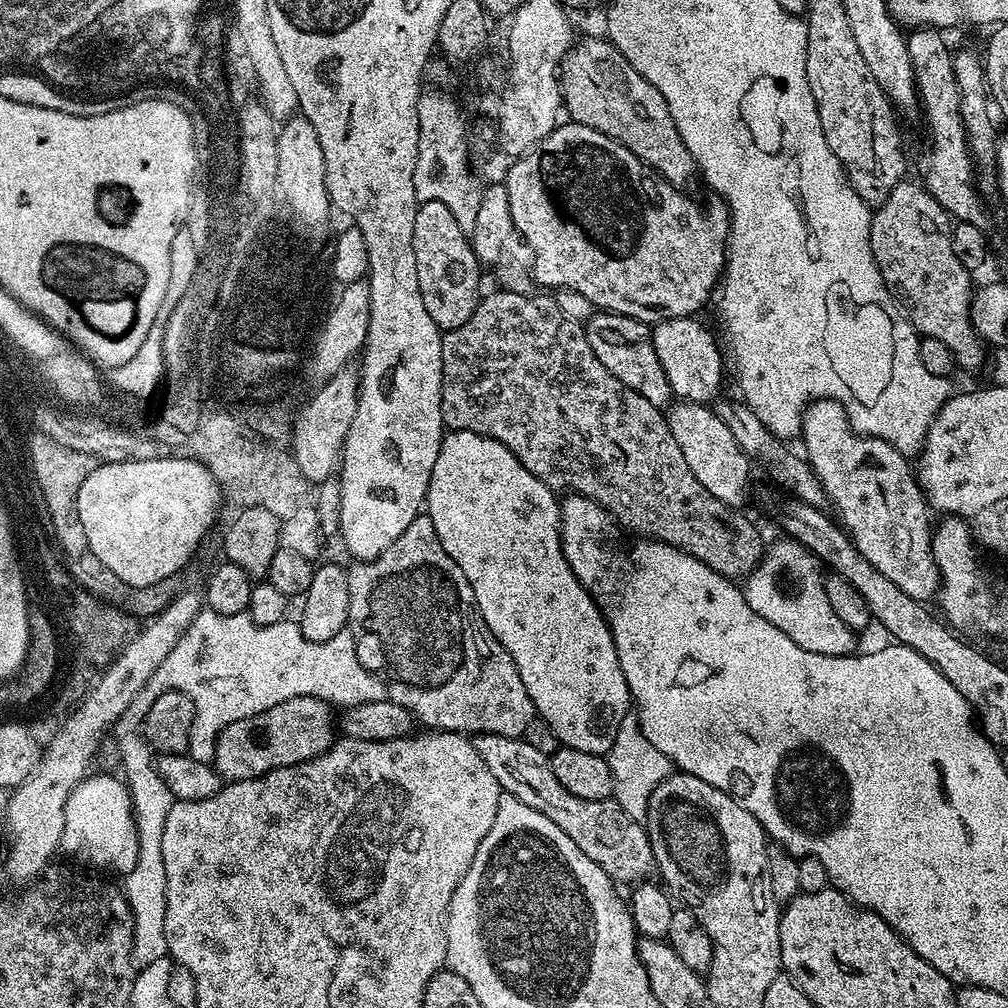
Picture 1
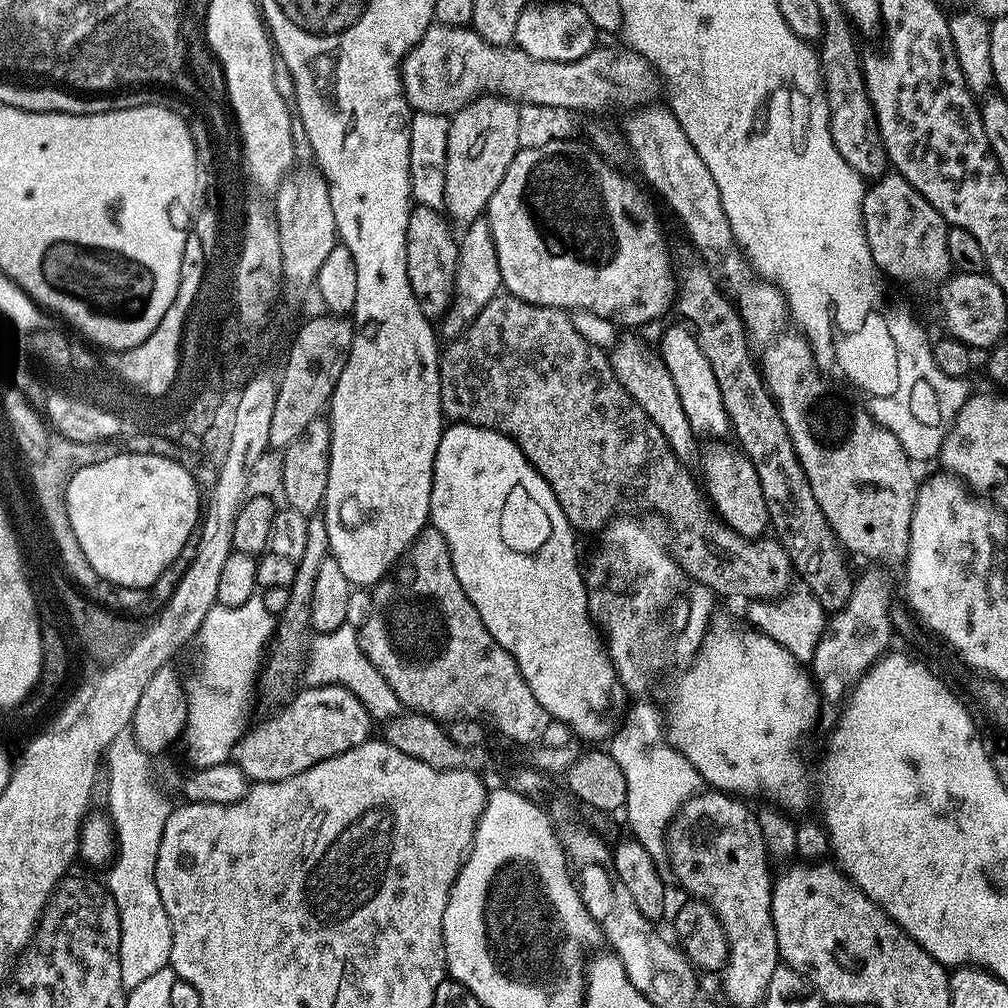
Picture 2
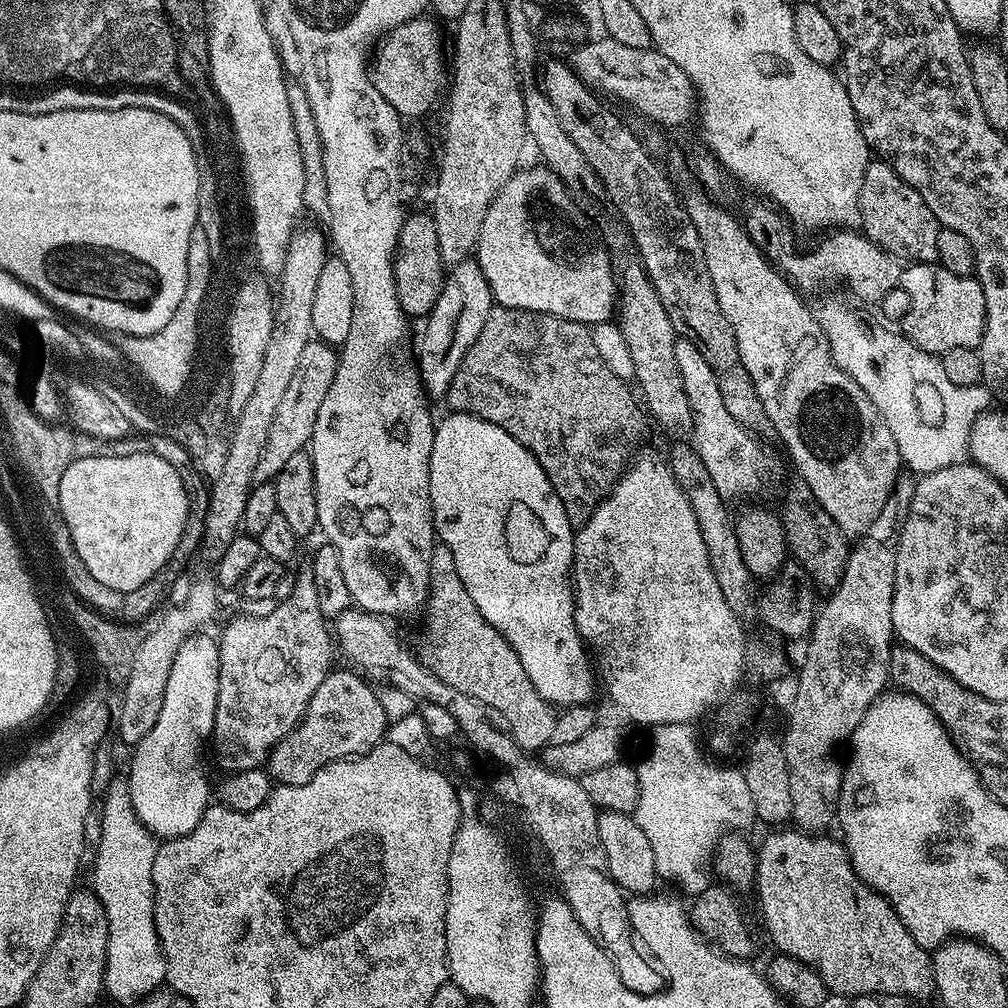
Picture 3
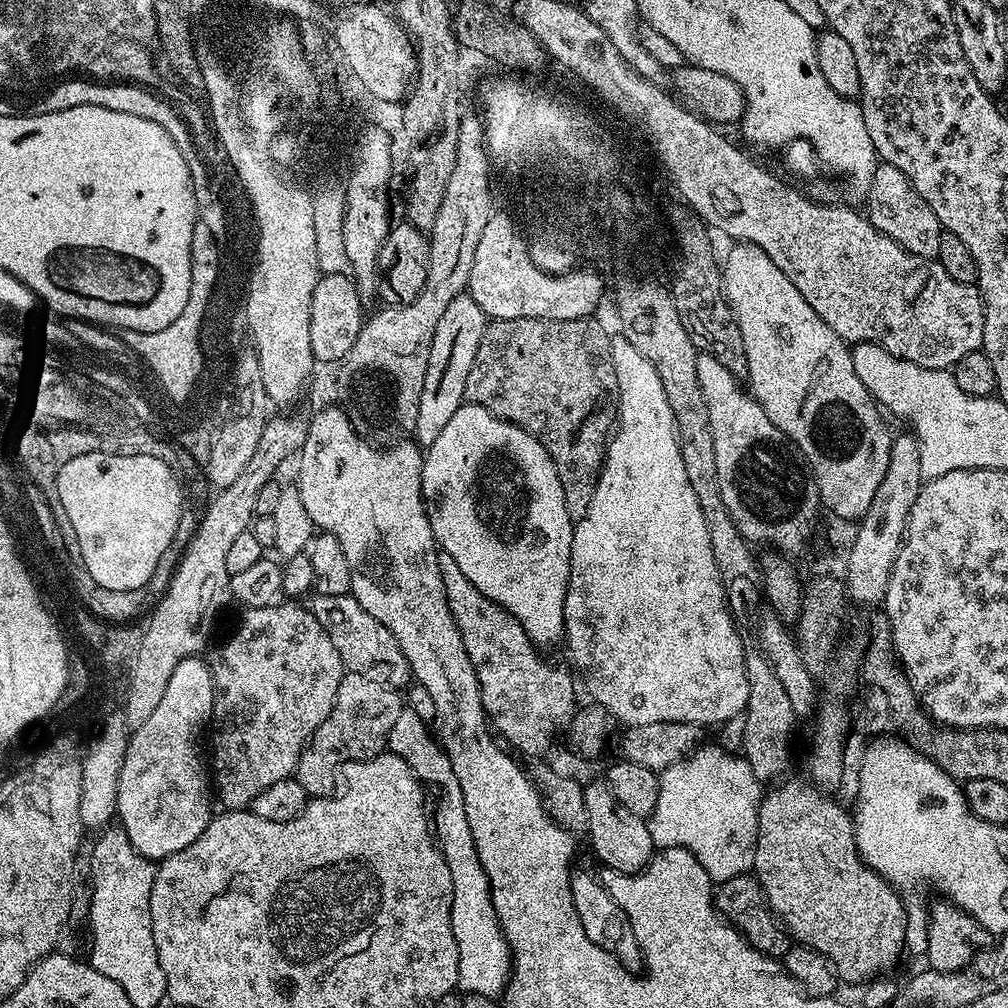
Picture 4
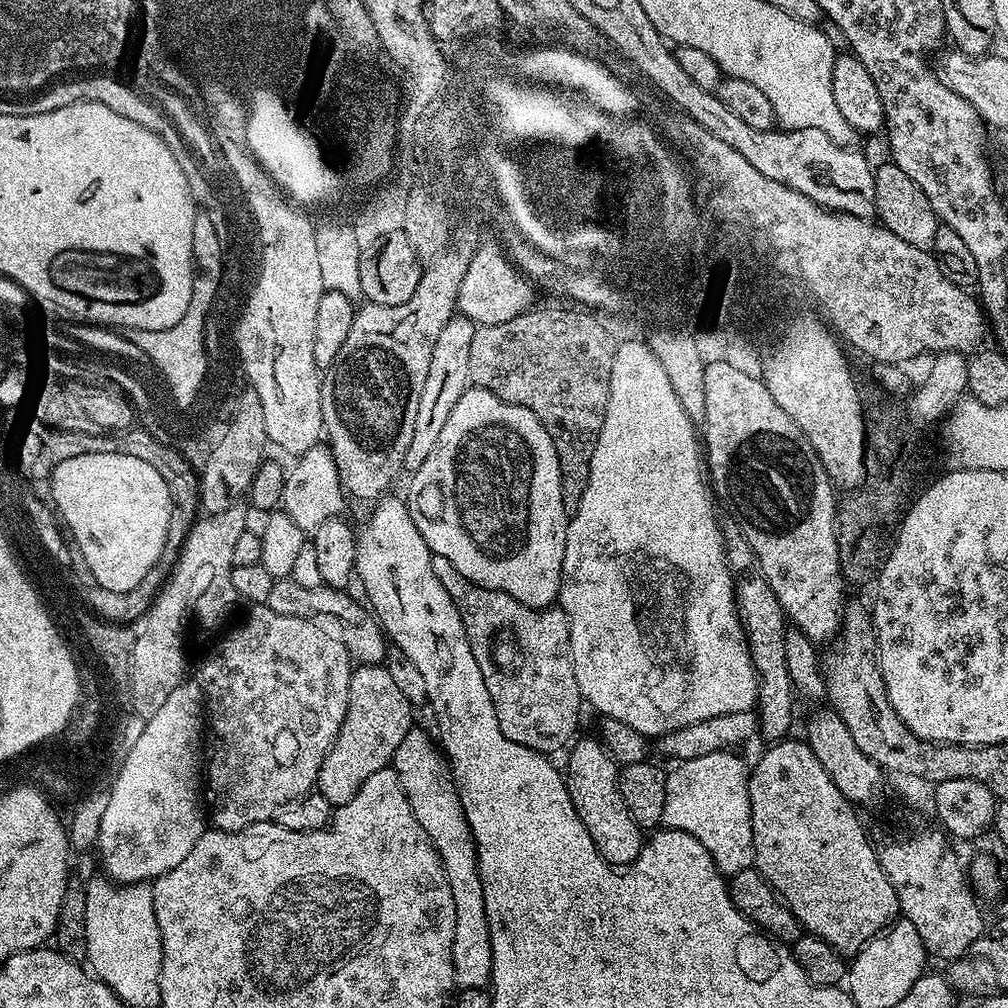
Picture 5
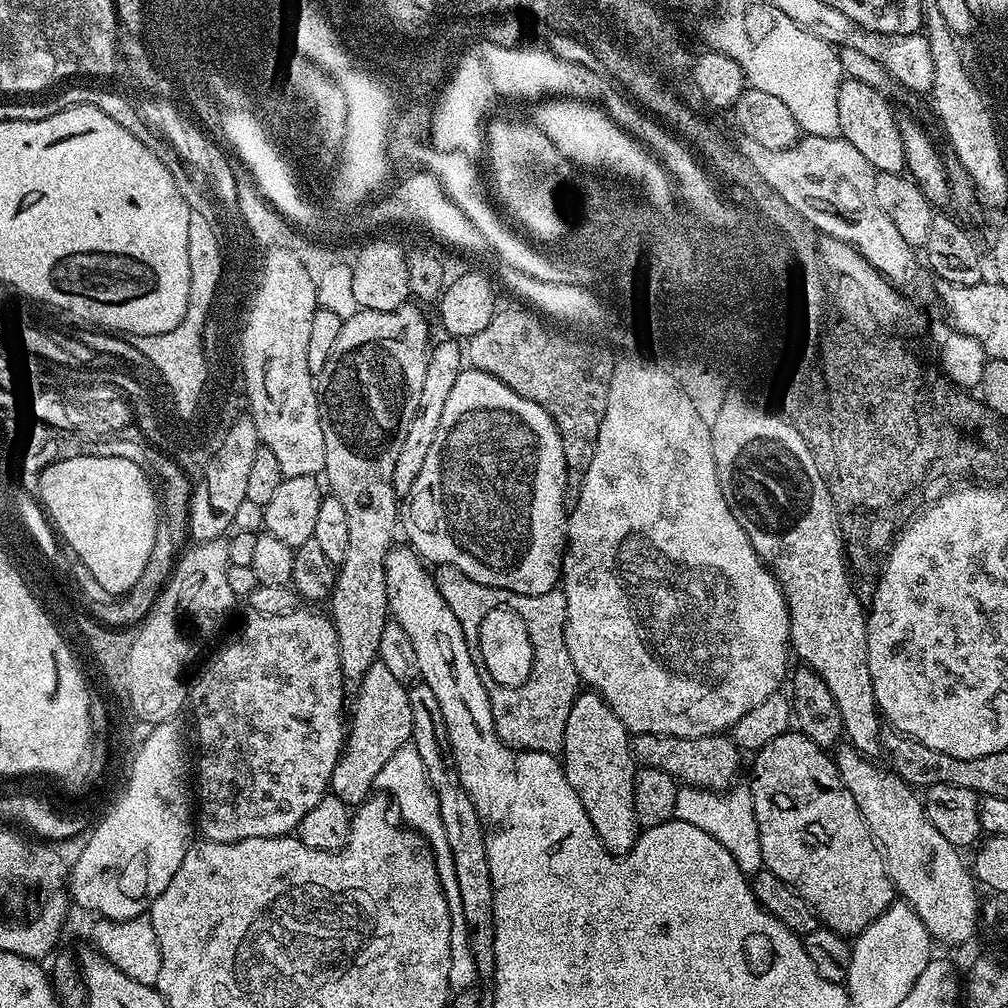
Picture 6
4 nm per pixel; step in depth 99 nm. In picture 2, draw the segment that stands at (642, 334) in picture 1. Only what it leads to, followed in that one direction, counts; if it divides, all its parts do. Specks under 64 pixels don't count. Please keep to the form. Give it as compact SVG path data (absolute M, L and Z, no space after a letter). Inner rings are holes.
M624 334L617 339L610 349L612 369L622 382L622 386L642 406L642 410L648 415L649 420L662 430L670 450L679 458L680 463L688 466L697 459L698 437L695 430L690 426L690 418L686 418L686 410L682 410L682 402L678 399L678 389L674 386L674 378L670 378L670 370L660 361L659 355L652 352L636 337L636 334Z

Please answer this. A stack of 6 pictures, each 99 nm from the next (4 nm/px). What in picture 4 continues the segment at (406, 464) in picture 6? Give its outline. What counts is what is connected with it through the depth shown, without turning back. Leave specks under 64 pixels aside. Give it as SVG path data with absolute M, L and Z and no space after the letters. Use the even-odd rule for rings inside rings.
M465 294L454 298L454 302L446 306L446 314L442 314L438 326L434 326L434 342L430 342L430 362L426 362L426 378L422 381L422 398L418 402L414 429L415 443L421 449L427 450L432 445L434 438L442 434L446 422L450 422L461 404L465 403L466 377L470 375L470 366L474 366L474 358L489 319L482 306L478 306L472 296Z

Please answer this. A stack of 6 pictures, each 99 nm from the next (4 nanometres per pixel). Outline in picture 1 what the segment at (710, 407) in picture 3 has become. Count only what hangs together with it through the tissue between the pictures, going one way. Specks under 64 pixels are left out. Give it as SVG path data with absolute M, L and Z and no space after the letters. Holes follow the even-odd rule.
M690 316L661 320L652 328L652 341L658 354L658 362L662 362L662 370L666 370L666 378L672 387L673 397L688 400L692 404L707 405L717 399L716 391L719 390L720 379L724 376L726 360L717 337L715 340L708 333L707 326L699 324L698 321L699 319Z

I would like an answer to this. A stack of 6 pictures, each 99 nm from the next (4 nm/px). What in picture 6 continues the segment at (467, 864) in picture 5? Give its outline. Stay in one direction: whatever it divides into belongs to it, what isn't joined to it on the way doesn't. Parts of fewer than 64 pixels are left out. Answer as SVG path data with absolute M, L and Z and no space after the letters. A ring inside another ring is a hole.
M411 742L398 746L394 755L386 761L386 766L376 779L376 788L390 797L399 819L411 831L424 837L431 853L436 857L436 869L450 906L450 974L448 987L452 990L473 987L477 983L476 963L468 941L466 918L462 914L462 894L458 891L458 878L454 874L454 858L450 858L450 846L446 842L446 830L442 830L442 814L438 814L438 798L428 781L426 766L422 766L422 757Z

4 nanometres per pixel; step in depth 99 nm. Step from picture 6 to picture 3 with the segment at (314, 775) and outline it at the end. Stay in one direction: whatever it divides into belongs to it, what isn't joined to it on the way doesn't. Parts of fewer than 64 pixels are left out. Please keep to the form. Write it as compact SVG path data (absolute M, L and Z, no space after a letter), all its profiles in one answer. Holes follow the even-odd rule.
M304 562L300 569L295 569L294 590L285 600L279 601L274 610L270 610L270 614L265 616L252 616L250 622L244 628L244 620L238 616L230 621L225 628L224 633L219 633L220 641L220 677L218 678L218 694L216 695L216 713L214 714L214 726L210 733L210 748L217 752L216 760L225 769L225 773L246 772L261 767L267 761L268 753L271 752L273 746L278 742L282 742L282 738L286 738L286 734L290 734L296 729L300 719L304 717L306 706L310 702L310 698L318 690L318 686L322 686L322 682L327 678L328 673L333 671L332 650L334 652L334 636L330 631L329 621L322 614L322 609L318 606L318 589L314 583L314 570L311 563Z

